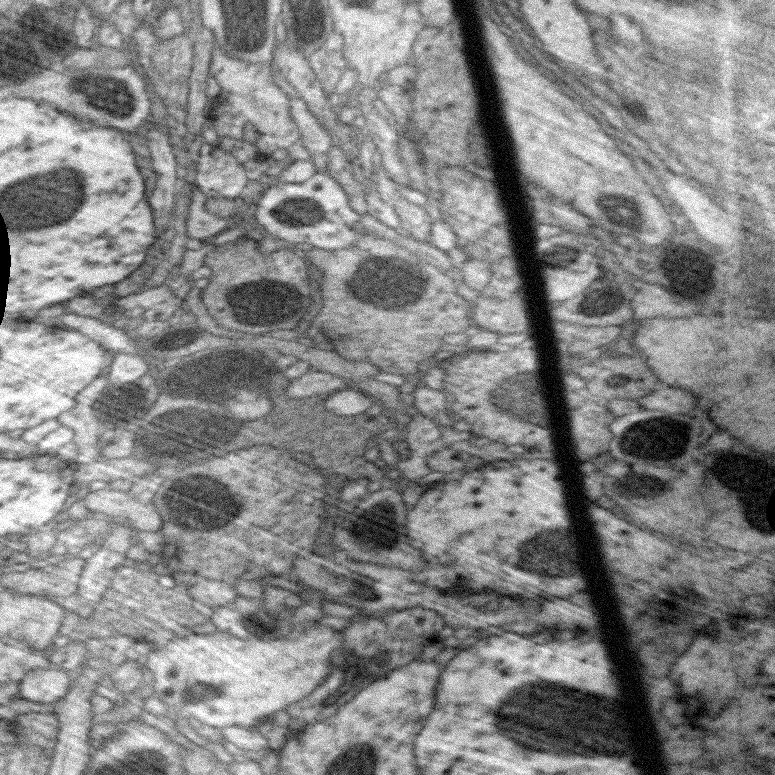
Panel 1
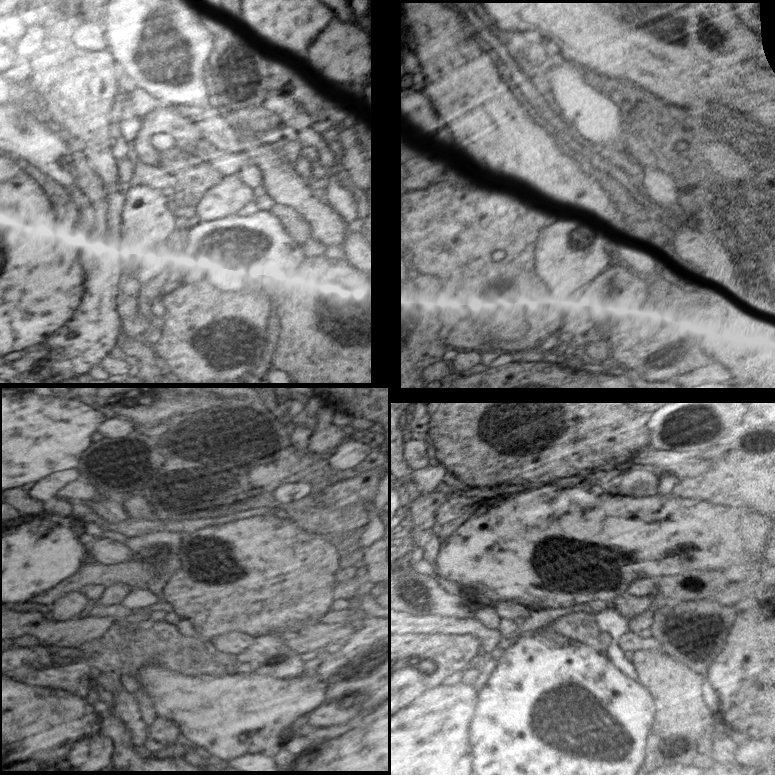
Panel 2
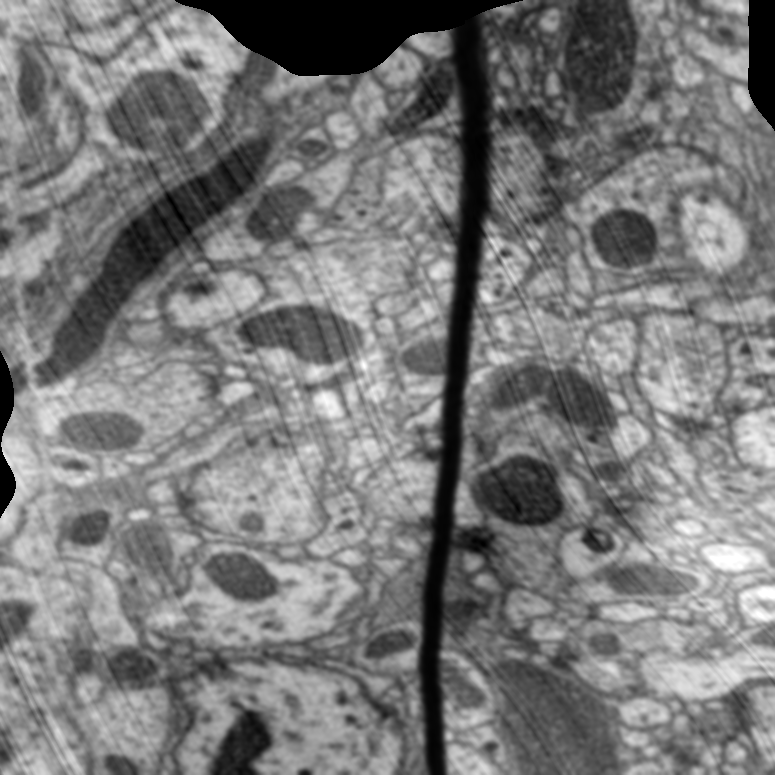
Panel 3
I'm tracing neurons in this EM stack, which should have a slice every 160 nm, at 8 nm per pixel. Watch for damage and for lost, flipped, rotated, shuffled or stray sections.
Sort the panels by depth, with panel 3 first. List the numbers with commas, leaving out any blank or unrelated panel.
3, 2, 1

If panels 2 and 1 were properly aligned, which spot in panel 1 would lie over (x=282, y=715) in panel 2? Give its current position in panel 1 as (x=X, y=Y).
(x=267, y=694)

